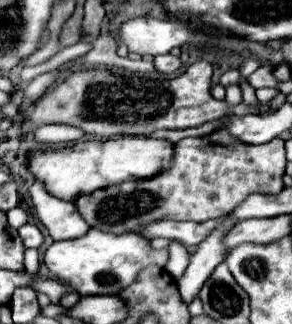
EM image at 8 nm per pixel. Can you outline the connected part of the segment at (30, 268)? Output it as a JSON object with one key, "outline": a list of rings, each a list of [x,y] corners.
{"outline":[[[26,250],[26,272],[28,274],[38,274],[38,266],[40,266],[40,256],[38,250]]]}

